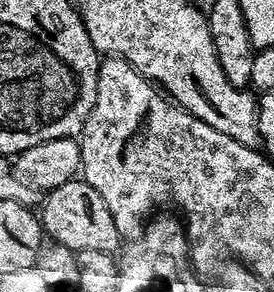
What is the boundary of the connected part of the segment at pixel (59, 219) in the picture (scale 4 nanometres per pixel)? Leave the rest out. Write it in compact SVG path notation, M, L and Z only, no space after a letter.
M76 177L65 185L48 192L46 199L41 205L41 208L43 207L41 222L44 232L54 242L65 245L76 253L85 249L112 253L120 250L121 237L117 233L117 225L113 223L113 213L109 213L105 201L101 198L101 193L97 193L93 185L84 183L82 178Z

